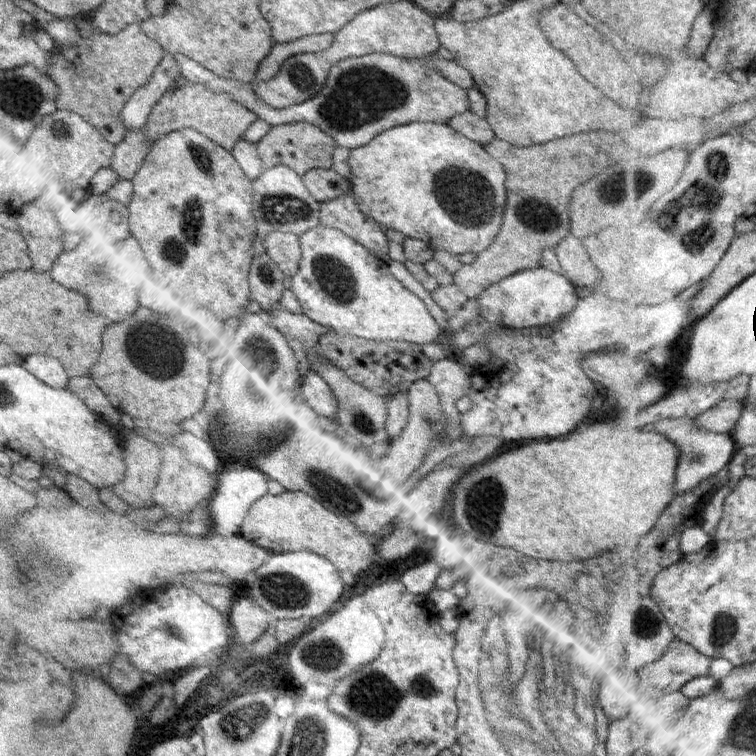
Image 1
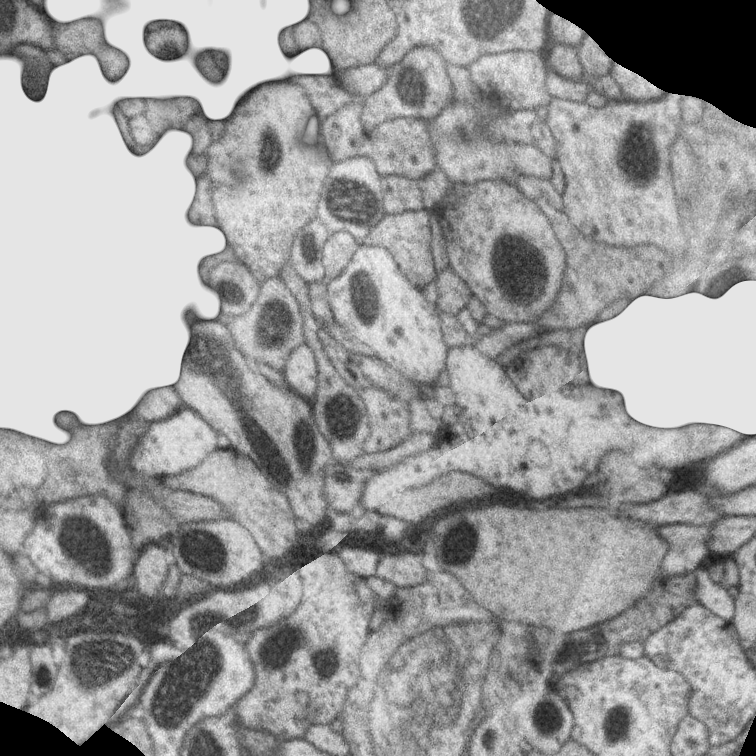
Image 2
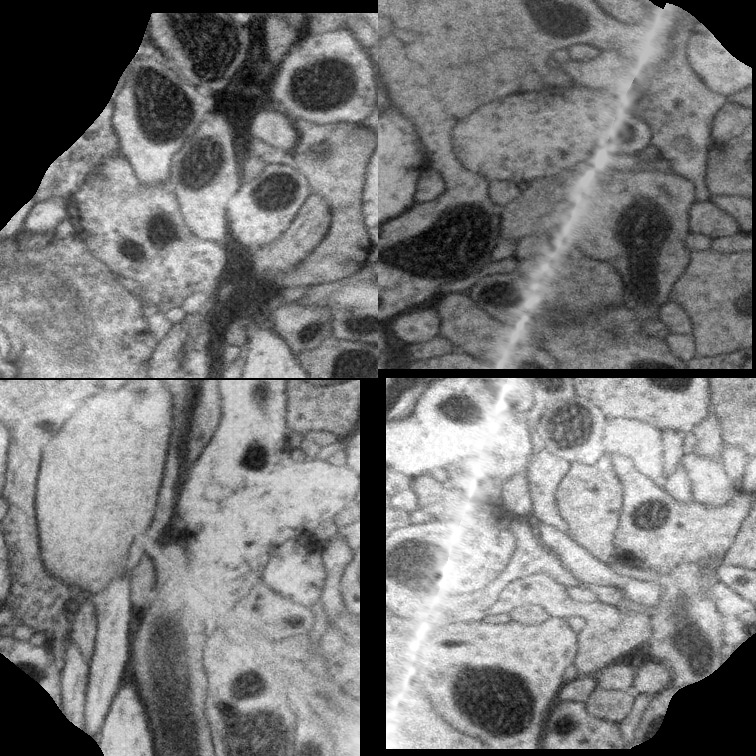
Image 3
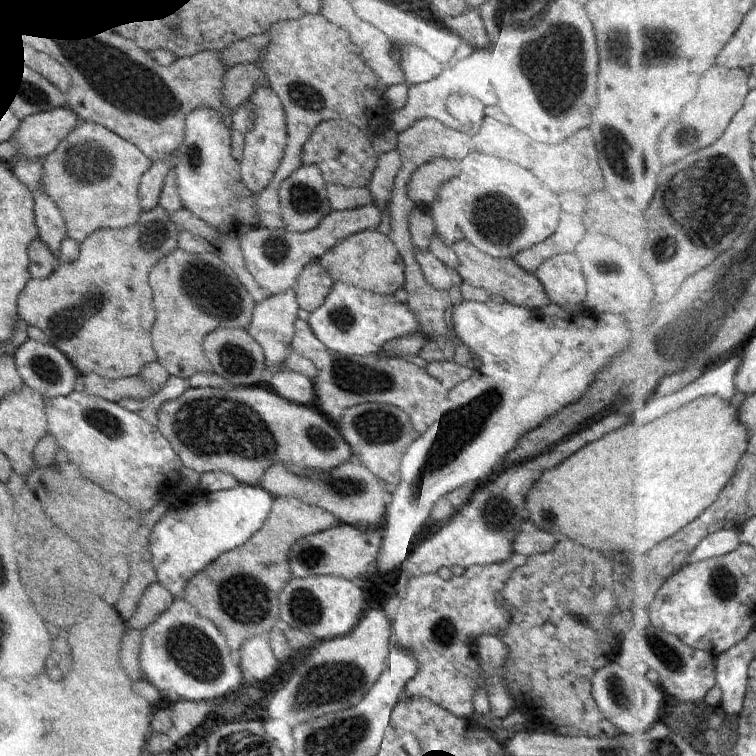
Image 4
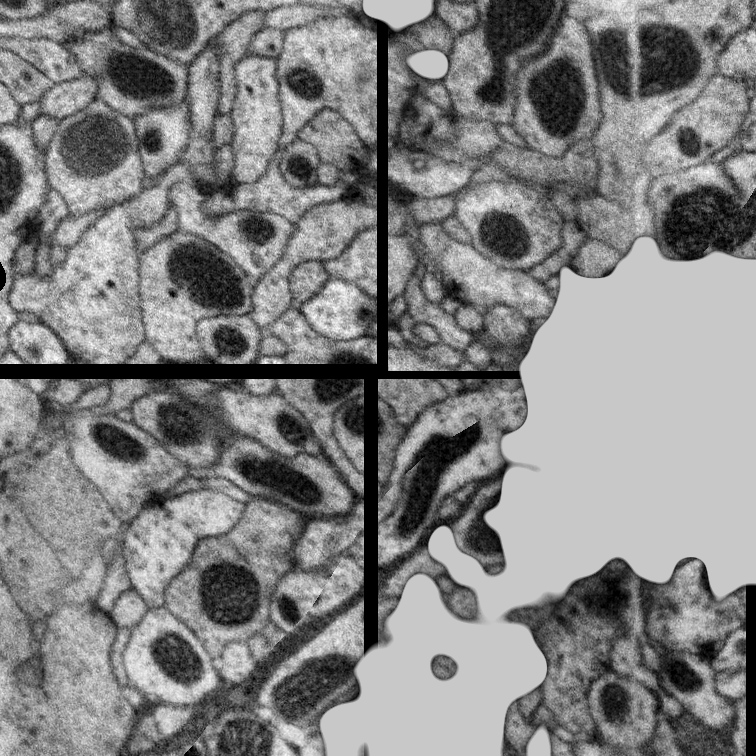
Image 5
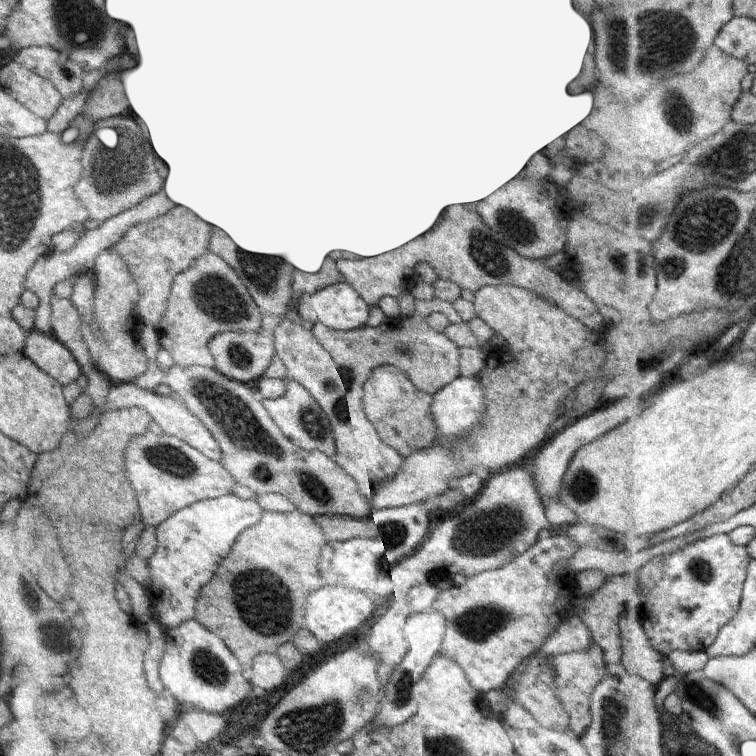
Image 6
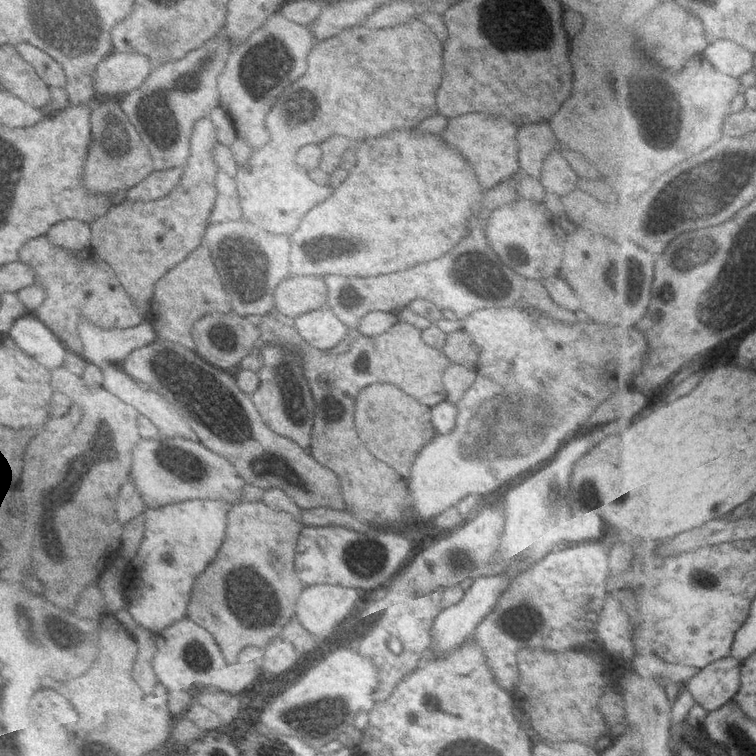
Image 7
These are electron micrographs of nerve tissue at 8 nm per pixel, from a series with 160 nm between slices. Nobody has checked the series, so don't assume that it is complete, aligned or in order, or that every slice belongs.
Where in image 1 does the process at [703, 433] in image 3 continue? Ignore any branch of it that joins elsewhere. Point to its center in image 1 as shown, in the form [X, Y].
[128, 156]

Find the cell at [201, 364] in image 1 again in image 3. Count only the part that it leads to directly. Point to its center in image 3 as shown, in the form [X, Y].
[535, 209]

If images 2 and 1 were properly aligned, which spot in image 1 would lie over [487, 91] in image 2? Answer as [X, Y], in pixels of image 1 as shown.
[373, 53]

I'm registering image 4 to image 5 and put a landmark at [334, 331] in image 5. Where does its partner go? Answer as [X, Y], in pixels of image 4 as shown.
[343, 346]

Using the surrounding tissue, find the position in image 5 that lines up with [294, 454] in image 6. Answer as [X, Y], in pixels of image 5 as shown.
[267, 450]

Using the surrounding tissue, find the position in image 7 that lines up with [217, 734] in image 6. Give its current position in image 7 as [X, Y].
[227, 715]

